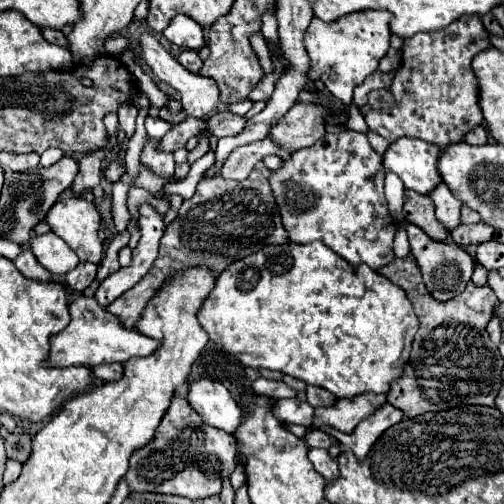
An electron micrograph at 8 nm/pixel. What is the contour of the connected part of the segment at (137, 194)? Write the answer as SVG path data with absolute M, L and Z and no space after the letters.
M130 187L130 191L128 191L128 209L130 209L130 215L136 215L138 207L142 203L152 203L152 201L154 201L154 195L150 191L144 191L142 187Z

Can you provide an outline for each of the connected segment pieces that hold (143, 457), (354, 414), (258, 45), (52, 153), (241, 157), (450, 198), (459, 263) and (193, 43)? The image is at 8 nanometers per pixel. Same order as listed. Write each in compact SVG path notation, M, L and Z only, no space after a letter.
M172 397L154 439L132 453L126 483L132 493L160 493L204 499L220 493L222 479L234 471L236 459L238 443L234 435L206 425L190 407L186 397Z
M366 393L366 395L358 395L354 399L336 399L334 405L330 407L318 407L314 411L314 421L312 427L320 429L324 425L342 431L342 433L352 433L354 427L370 417L382 403L386 401L384 395L374 395L374 393Z
M260 33L252 37L252 47L254 47L254 51L258 53L260 63L264 63L266 73L268 73L268 71L272 71L272 69L270 69L270 67L272 67L272 63L270 63L270 51L268 51L268 45L266 45L266 41L262 39L262 35L260 35Z
M48 149L40 155L40 167L48 167L52 163L56 163L60 157L64 157L64 151L58 151L58 149Z
M270 137L262 139L262 141L256 141L256 143L250 143L246 147L238 147L230 153L230 157L226 159L220 175L224 179L234 179L234 181L242 181L250 175L250 171L254 169L254 165L258 161L262 161L264 157L268 155L278 155L282 161L288 161L292 157L294 151L288 151L288 149L280 149L278 143Z
M438 183L438 187L428 193L428 197L436 205L436 217L438 217L438 221L448 231L452 231L454 227L460 225L460 207L462 207L462 203L456 201L456 197L450 193L450 189L444 183Z
M408 225L406 231L408 231L408 239L410 239L410 253L416 257L420 271L422 271L422 277L424 277L424 283L430 289L430 293L440 301L448 301L448 299L460 295L464 291L466 283L470 281L470 275L472 275L472 269L474 269L474 261L472 261L470 253L464 251L462 247L458 247L458 245L448 247L442 241L430 239L416 225Z
M176 15L176 19L172 19L172 23L162 31L162 35L182 47L182 49L202 49L204 47L204 31L202 27L194 21L194 19L188 19L186 15Z

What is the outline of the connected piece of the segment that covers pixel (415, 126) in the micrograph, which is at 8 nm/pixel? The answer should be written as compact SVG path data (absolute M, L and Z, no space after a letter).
M478 15L460 17L456 23L452 23L448 29L442 29L442 31L412 35L412 39L406 39L402 45L402 63L400 63L400 69L390 87L390 91L394 93L394 97L398 101L398 107L390 109L390 111L370 111L368 115L364 115L366 125L388 141L396 141L400 137L418 137L418 139L424 139L438 147L446 147L446 145L462 141L462 137L472 127L478 127L484 123L480 103L478 103L478 99L480 99L478 81L472 71L472 57L476 57L480 51L488 49L490 45L492 45L490 35Z

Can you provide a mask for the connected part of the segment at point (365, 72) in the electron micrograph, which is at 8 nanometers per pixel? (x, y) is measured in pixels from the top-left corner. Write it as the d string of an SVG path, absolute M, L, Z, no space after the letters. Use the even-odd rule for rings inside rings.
M358 11L332 23L314 17L304 35L304 45L310 57L310 79L322 79L336 99L350 105L354 87L378 69L380 59L390 49L390 19L392 15L388 15L388 11Z

